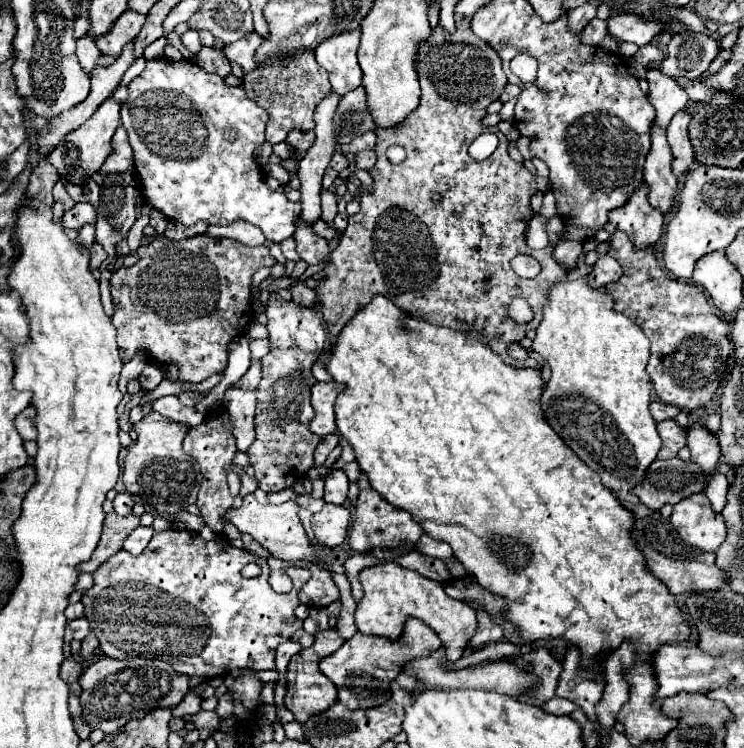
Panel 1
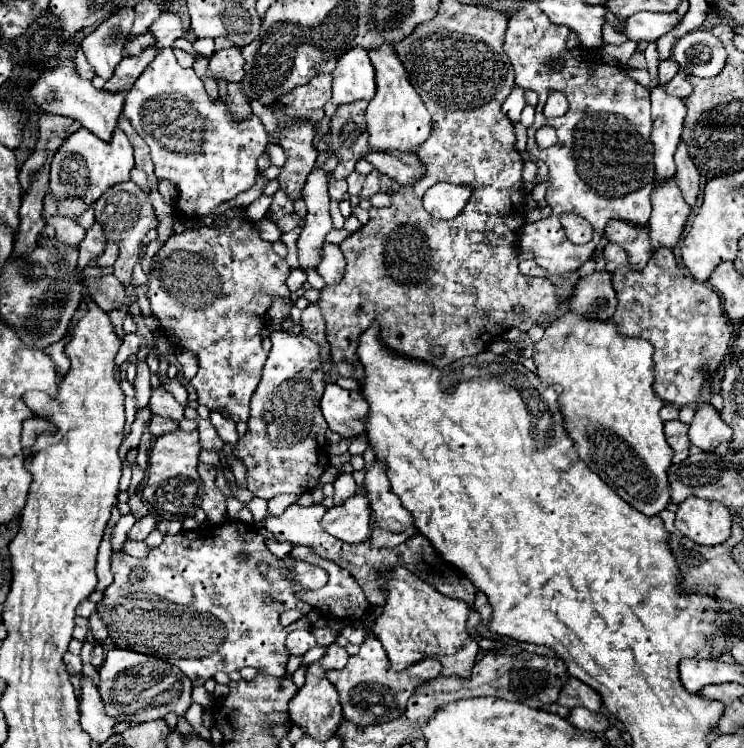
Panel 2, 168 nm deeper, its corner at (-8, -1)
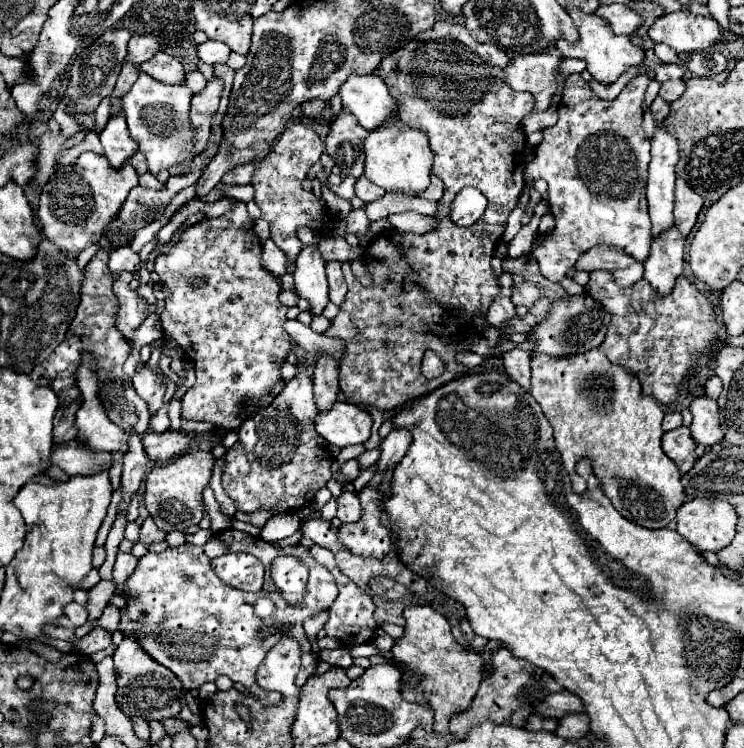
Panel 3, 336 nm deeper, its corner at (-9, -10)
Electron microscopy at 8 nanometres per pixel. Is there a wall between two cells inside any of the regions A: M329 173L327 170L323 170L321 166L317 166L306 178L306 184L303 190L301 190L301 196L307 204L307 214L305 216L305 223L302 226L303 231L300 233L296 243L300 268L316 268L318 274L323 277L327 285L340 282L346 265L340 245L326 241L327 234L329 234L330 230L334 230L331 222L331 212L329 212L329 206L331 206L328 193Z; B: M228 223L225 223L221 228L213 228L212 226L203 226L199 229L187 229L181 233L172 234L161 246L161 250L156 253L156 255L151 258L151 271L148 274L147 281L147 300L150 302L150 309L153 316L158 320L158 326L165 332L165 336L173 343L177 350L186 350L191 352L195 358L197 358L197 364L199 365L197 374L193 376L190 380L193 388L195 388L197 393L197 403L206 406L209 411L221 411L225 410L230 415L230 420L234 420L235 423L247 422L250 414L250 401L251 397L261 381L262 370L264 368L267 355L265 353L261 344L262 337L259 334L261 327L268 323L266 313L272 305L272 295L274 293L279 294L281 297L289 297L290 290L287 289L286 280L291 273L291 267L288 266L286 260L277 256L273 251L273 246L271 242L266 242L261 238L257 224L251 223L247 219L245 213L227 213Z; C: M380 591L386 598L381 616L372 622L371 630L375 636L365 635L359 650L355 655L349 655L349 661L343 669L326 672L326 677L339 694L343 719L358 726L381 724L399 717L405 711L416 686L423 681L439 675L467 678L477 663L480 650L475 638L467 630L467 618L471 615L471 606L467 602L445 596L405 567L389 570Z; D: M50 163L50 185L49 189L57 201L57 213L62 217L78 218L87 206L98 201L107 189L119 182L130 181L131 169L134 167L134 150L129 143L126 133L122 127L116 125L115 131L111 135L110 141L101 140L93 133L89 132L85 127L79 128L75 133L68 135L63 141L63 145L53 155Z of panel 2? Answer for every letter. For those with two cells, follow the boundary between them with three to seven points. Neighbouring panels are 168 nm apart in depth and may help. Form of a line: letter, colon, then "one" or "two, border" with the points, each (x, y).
A: two, border (325, 240), (320, 246), (320, 259), (316, 267)
B: one
C: two, border (375, 635), (393, 670), (406, 668), (414, 661), (431, 654), (441, 666), (440, 674)
D: one

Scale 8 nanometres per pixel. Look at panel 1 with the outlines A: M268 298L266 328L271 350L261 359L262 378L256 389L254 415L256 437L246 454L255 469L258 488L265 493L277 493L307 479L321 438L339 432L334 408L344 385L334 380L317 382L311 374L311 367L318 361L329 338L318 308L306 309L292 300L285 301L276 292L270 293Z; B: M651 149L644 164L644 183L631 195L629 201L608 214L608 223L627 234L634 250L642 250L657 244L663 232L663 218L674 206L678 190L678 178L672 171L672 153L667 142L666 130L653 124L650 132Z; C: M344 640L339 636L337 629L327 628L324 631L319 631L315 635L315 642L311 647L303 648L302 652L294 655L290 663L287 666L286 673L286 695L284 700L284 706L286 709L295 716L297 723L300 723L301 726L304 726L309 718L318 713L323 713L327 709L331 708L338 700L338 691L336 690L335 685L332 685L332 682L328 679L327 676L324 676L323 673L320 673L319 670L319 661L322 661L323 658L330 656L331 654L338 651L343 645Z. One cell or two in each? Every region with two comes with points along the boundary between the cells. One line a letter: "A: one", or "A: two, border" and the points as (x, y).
A: two, border (316, 381), (310, 390), (309, 400), (314, 417), (308, 427), (320, 438)
B: two, border (644, 181), (647, 186), (646, 196), (648, 202), (663, 215)
C: one

